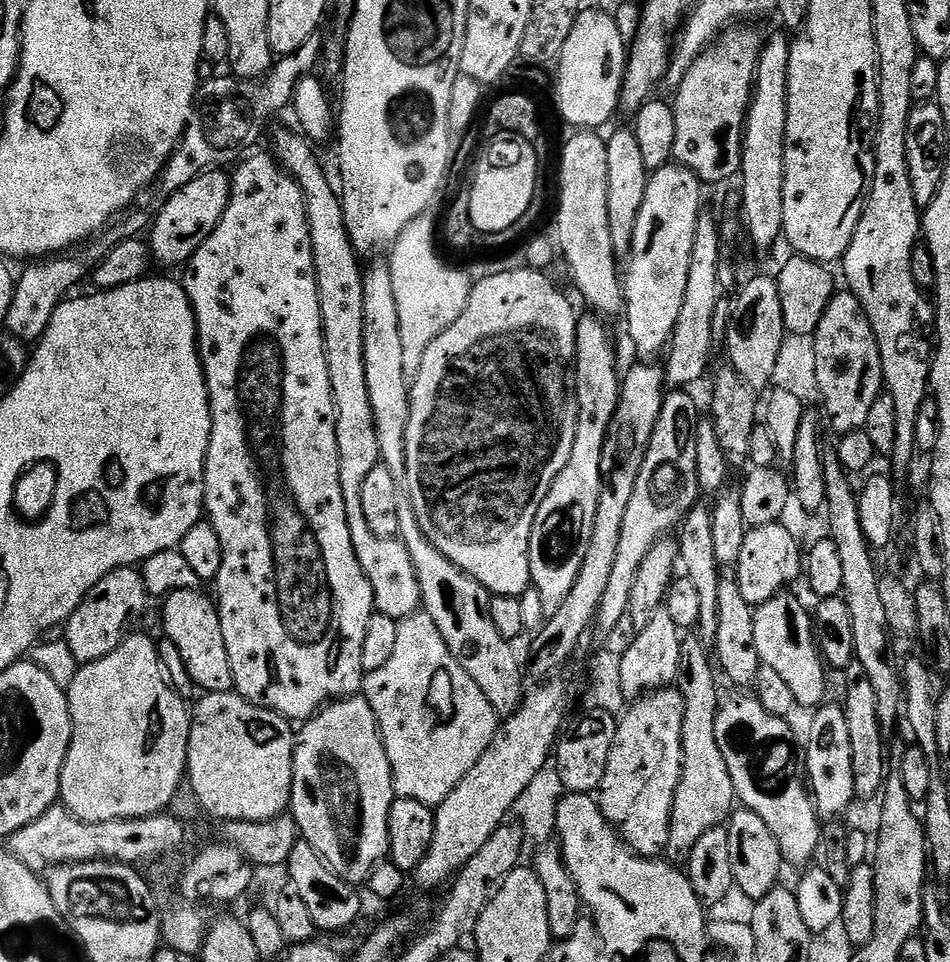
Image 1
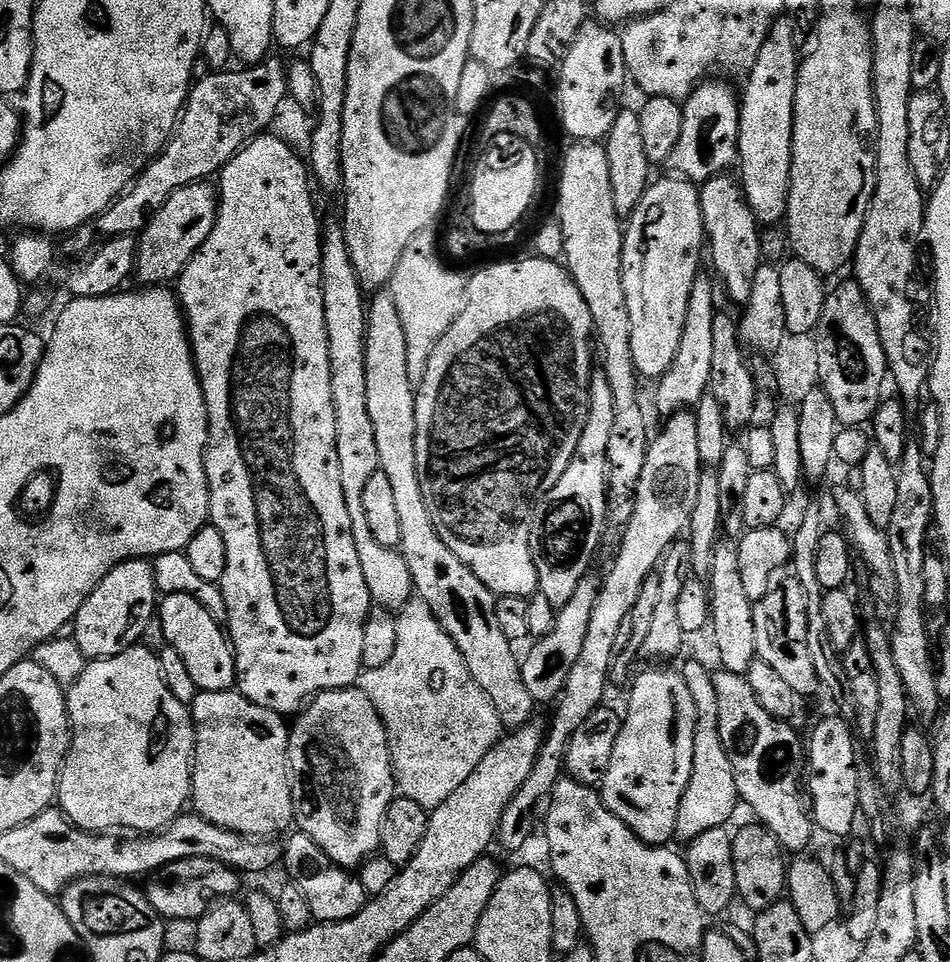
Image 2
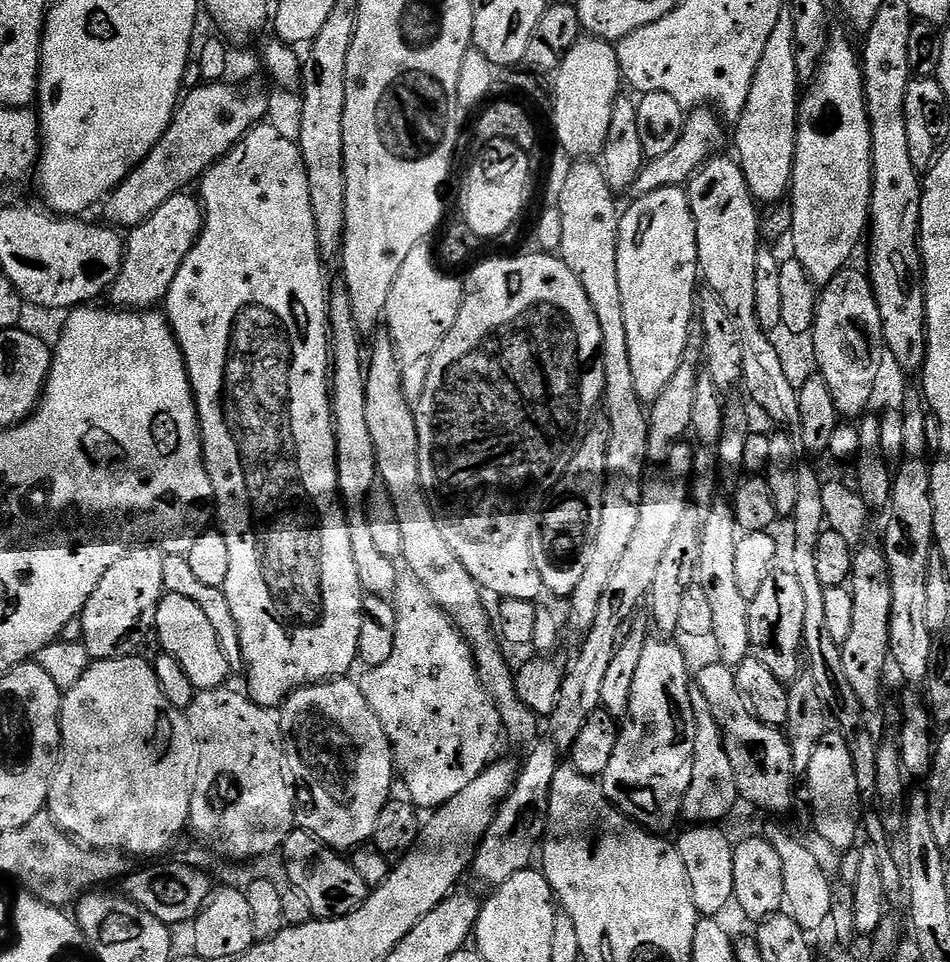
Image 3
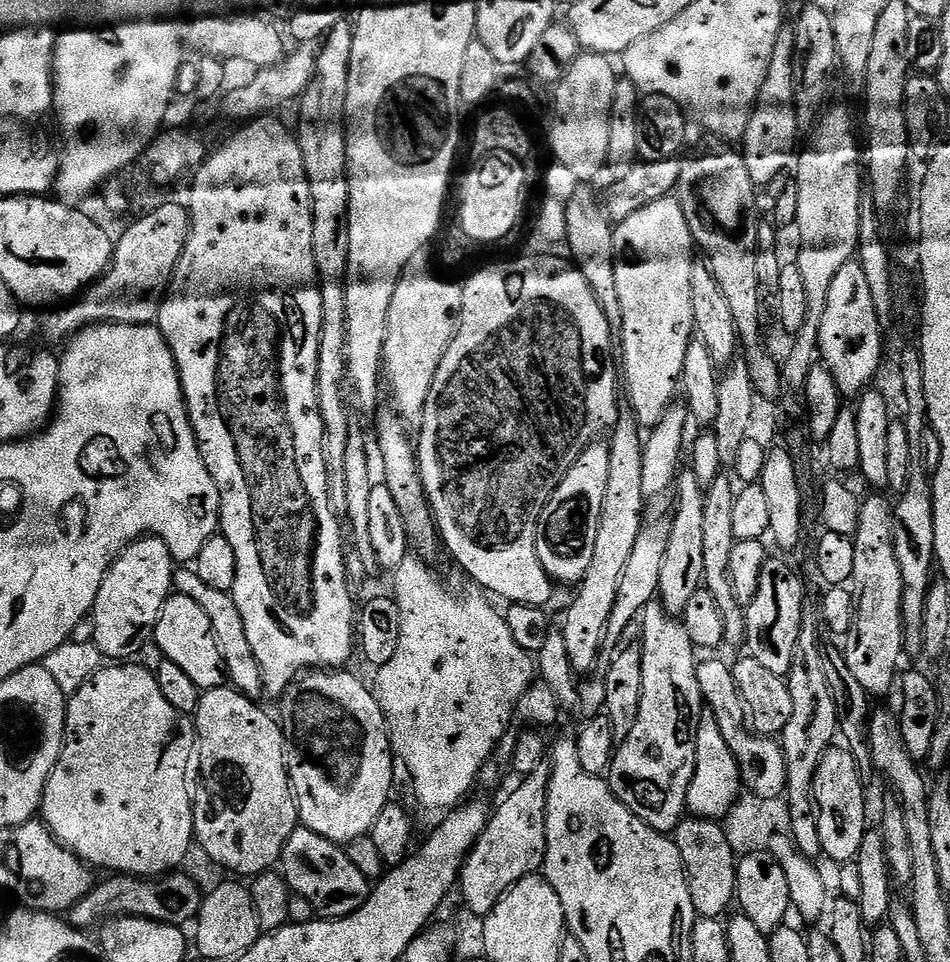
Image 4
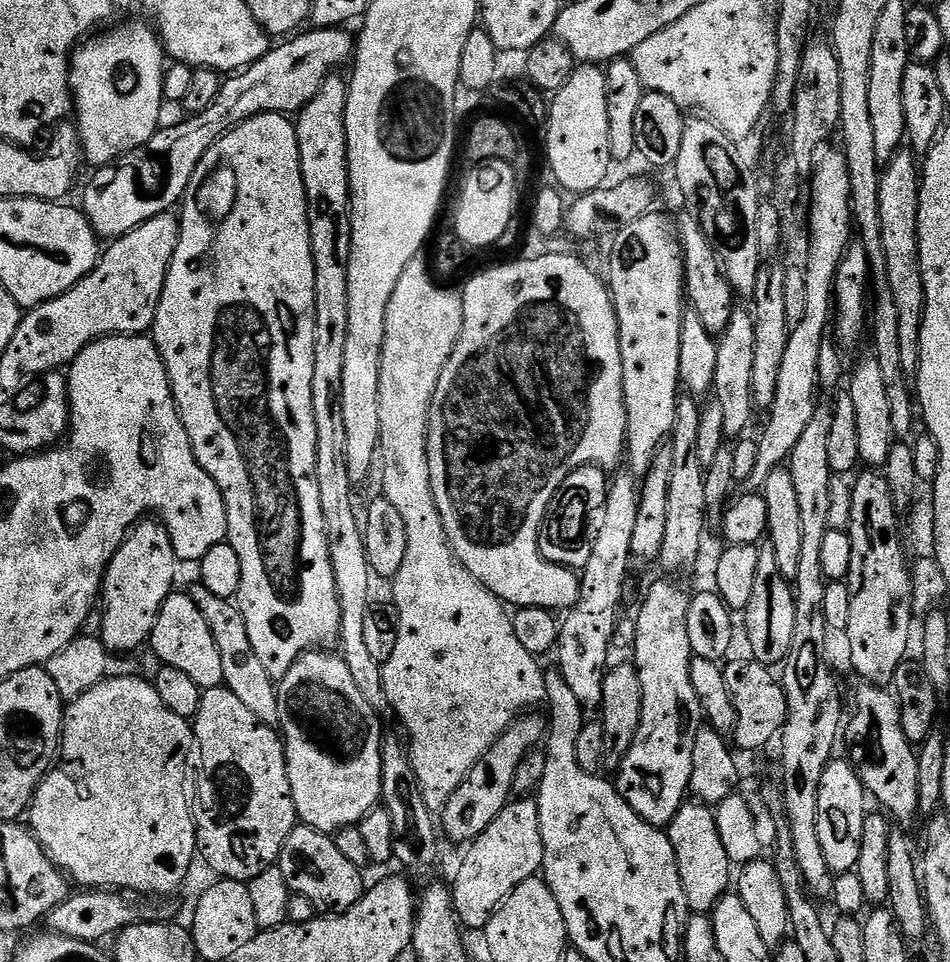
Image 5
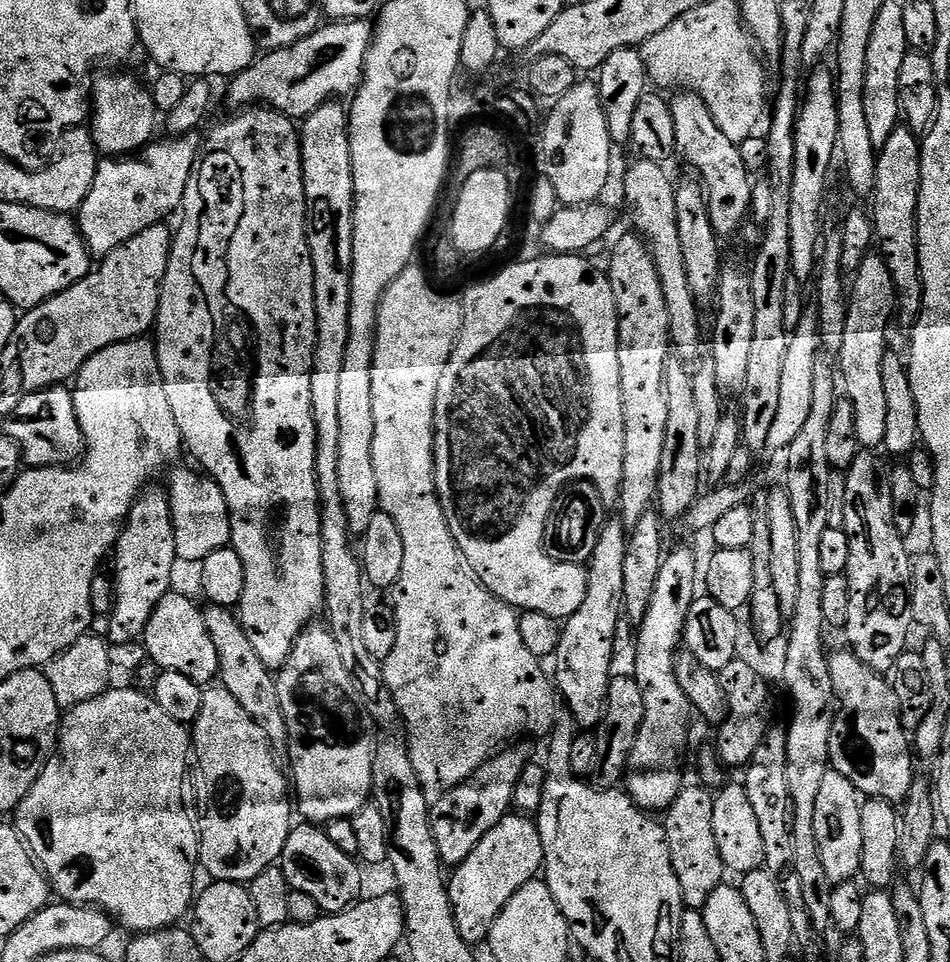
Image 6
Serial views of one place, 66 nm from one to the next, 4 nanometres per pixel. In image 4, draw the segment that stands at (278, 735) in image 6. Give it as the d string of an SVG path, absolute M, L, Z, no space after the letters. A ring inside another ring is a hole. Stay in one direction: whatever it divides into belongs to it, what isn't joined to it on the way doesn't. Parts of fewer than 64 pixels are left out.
M184 566L175 573L174 588L177 593L186 598L194 598L202 610L210 618L214 626L214 638L218 642L218 650L222 654L226 680L231 687L243 696L260 698L264 696L264 683L262 672L258 666L258 658L254 658L254 650L250 650L250 641L246 639L246 626L242 623L242 614L238 614L238 606L234 602L231 592L213 590L198 578L198 574L191 567Z

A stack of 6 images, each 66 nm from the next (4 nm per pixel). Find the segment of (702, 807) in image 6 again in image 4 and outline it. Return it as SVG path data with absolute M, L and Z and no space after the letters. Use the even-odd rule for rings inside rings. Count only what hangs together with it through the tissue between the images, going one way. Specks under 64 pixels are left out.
M685 818L677 826L674 839L678 854L682 854L684 872L688 875L690 902L694 902L697 917L720 918L736 898L736 868L738 855L731 849L723 827L715 820Z

